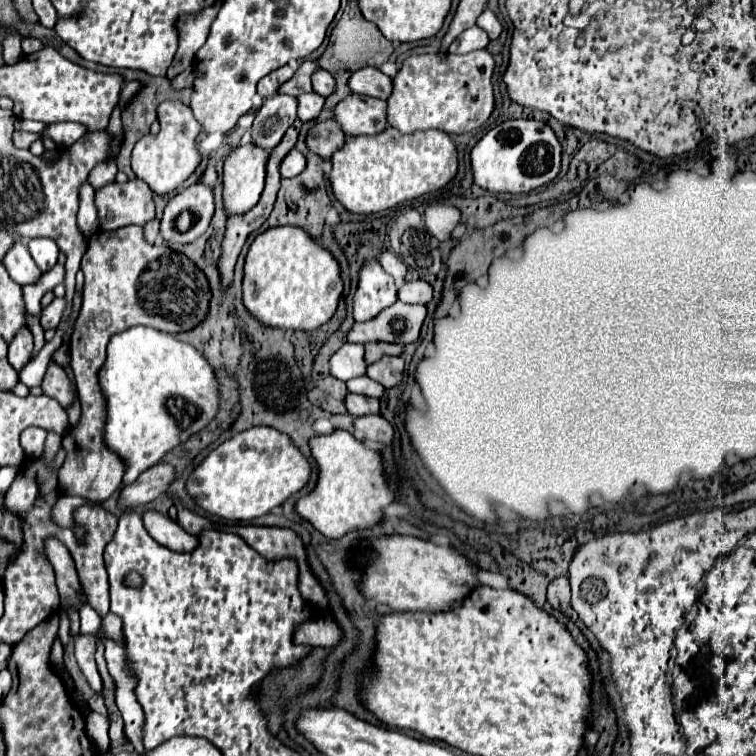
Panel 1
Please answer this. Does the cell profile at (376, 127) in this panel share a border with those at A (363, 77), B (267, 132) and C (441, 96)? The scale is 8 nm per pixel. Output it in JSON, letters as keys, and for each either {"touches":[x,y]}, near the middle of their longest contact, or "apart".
{"A":{"touches":[369,96]},"B":"apart","C":{"touches":[386,113]}}

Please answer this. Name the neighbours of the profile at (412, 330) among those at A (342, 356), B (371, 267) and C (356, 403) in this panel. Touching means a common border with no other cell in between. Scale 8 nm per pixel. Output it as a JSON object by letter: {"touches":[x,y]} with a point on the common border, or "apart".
{"A":{"touches":[355,343]},"B":{"touches":[378,314]},"C":"apart"}

